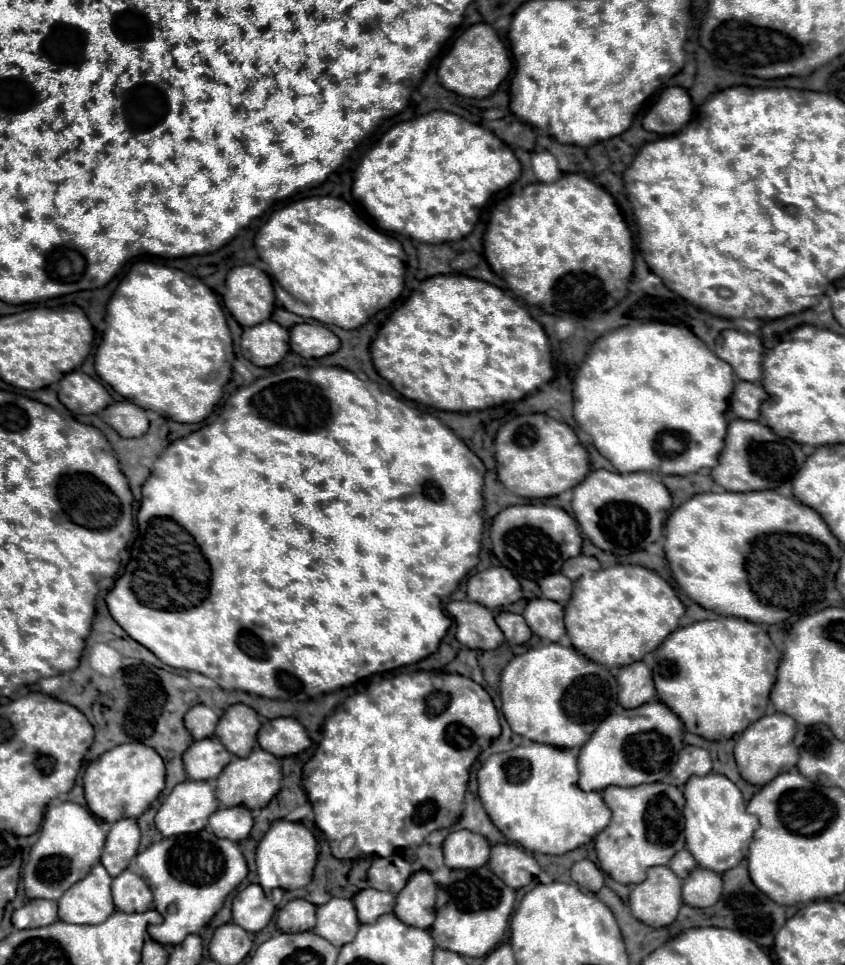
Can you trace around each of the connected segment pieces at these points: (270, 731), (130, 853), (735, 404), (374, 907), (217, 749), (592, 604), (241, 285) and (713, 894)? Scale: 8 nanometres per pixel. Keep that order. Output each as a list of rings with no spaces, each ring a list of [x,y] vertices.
[[[276,718],[264,722],[258,732],[258,744],[278,758],[300,754],[310,746],[304,726],[294,718]]]
[[[122,818],[114,822],[112,830],[108,832],[100,862],[106,866],[108,874],[114,878],[128,868],[130,860],[138,852],[138,846],[140,846],[140,828],[136,820]]]
[[[738,382],[730,396],[730,408],[738,418],[758,420],[760,406],[766,398],[768,394],[760,382]]]
[[[366,888],[354,896],[354,906],[358,912],[358,920],[362,924],[372,924],[382,914],[388,914],[394,910],[394,894]]]
[[[218,738],[196,740],[184,754],[184,768],[192,780],[216,780],[230,762],[230,752]]]
[[[632,564],[586,572],[576,580],[572,598],[564,608],[566,632],[572,646],[604,666],[624,666],[642,660],[644,654],[654,652],[678,628],[682,614],[684,604],[662,576]]]
[[[254,266],[232,268],[226,276],[224,306],[240,326],[270,320],[274,310],[272,280]]]
[[[706,868],[692,870],[692,876],[688,876],[688,880],[684,880],[682,886],[683,903],[694,908],[714,906],[720,894],[722,894],[720,874]]]

